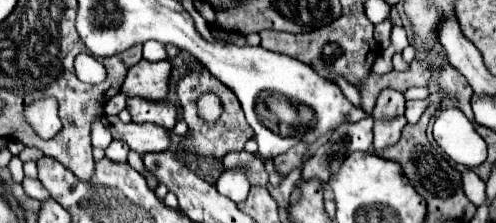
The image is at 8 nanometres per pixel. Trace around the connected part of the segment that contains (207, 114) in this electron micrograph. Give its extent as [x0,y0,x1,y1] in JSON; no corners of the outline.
[197,92,223,122]

